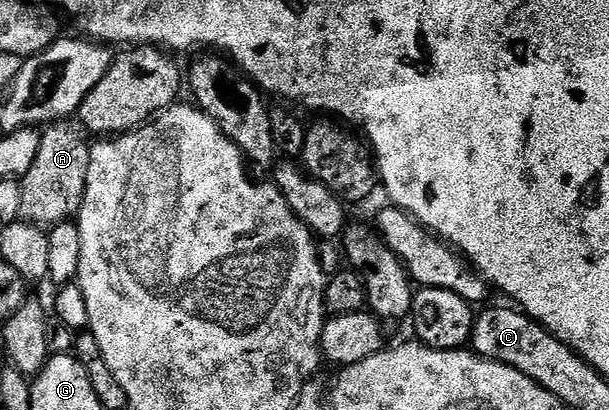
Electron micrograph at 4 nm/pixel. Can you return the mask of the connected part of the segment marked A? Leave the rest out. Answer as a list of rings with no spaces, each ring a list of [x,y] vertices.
[[[58,121],[48,124],[41,131],[39,153],[35,153],[35,161],[31,161],[31,169],[27,169],[27,173],[22,175],[19,180],[22,189],[20,218],[27,223],[36,223],[42,229],[48,229],[57,223],[72,220],[80,212],[81,202],[85,196],[90,144],[85,143],[86,136],[76,126],[73,128],[71,124],[72,122],[69,121]]]

